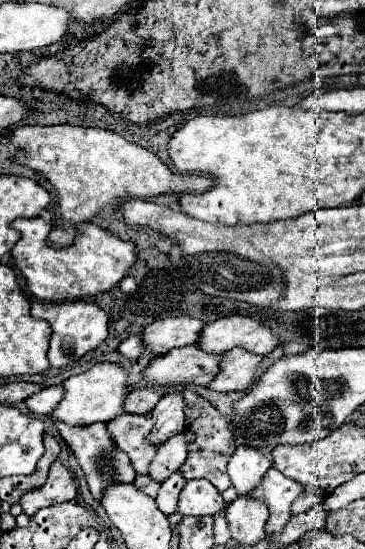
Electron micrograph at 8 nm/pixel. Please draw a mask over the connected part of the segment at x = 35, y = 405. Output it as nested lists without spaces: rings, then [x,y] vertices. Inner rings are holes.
[[[55,385],[55,387],[47,387],[47,389],[35,393],[33,397],[29,397],[25,401],[25,405],[29,407],[29,411],[33,415],[49,415],[53,411],[53,407],[57,407],[61,397],[63,397],[63,387]]]

